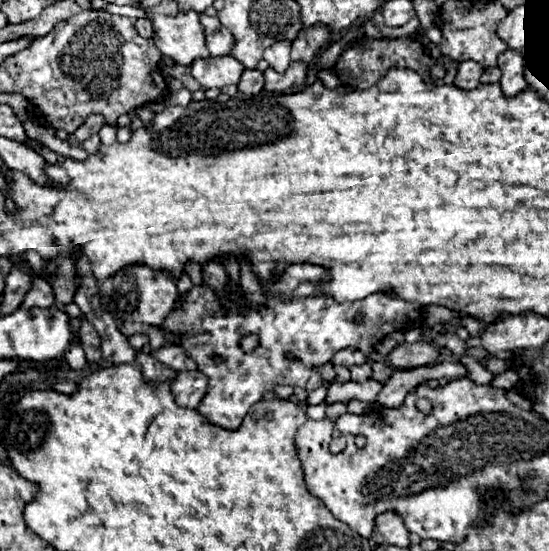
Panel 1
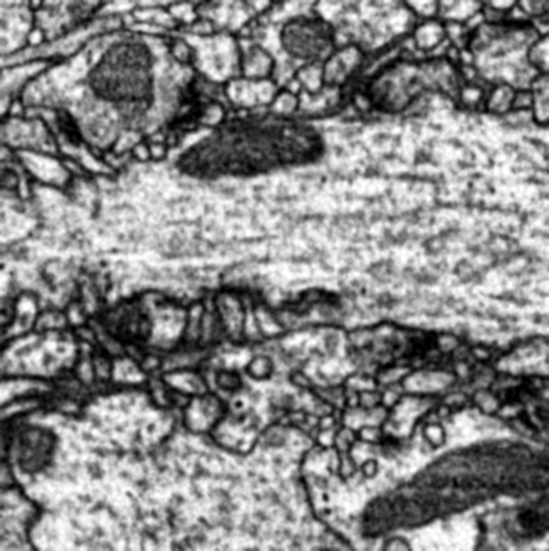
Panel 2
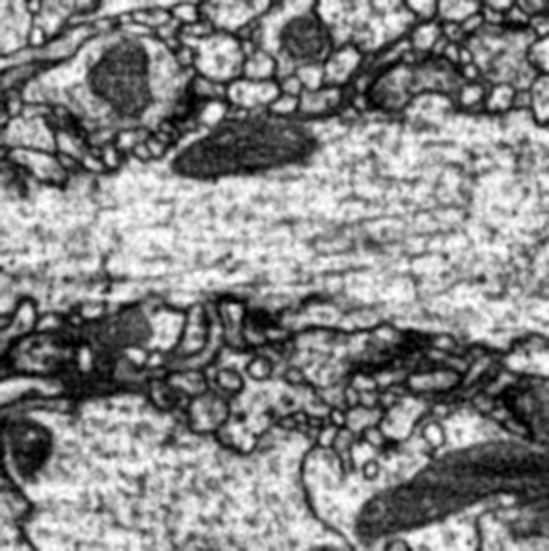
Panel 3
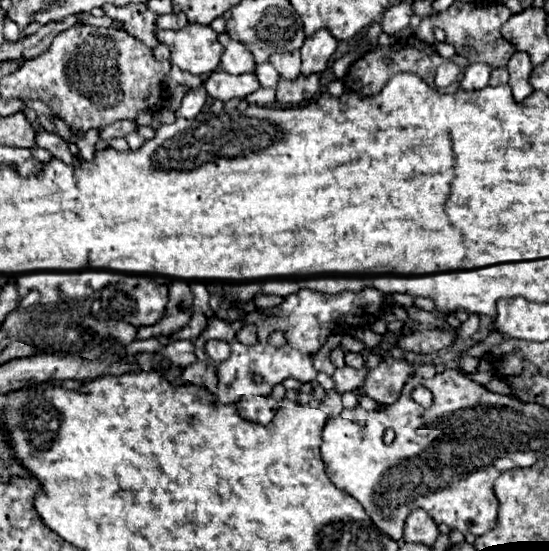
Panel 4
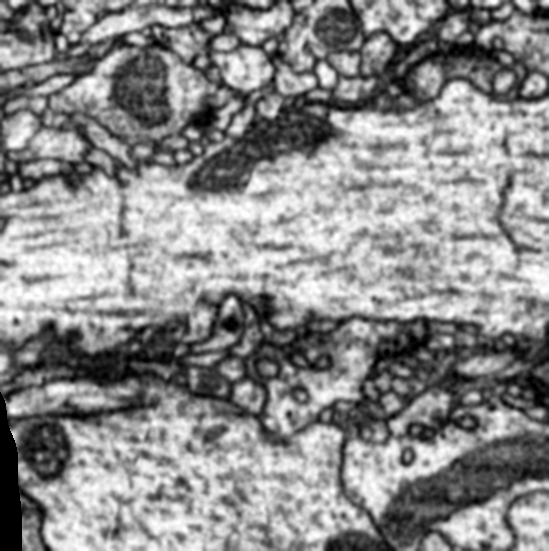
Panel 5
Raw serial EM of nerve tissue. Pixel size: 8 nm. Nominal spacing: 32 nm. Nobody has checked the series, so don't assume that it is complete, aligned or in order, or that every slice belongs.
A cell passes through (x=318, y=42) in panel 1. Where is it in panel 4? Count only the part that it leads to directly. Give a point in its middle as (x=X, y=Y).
(x=317, y=50)

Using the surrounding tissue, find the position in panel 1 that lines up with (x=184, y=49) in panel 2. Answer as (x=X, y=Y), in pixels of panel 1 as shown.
(x=150, y=30)

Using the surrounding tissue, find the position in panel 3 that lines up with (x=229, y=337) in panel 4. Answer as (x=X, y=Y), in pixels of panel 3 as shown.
(x=242, y=369)

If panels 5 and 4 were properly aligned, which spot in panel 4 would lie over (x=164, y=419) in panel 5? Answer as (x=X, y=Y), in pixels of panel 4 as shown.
(x=145, y=410)

